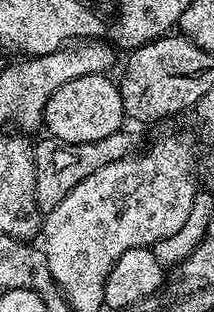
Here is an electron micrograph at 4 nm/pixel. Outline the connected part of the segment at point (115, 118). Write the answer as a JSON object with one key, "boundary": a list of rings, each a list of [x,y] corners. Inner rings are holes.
{"boundary":[[[108,74],[84,75],[59,85],[45,106],[44,130],[49,130],[46,132],[62,143],[103,141],[103,137],[111,137],[111,133],[122,130],[124,123],[121,122],[127,119],[123,97],[120,86],[109,78]]]}

